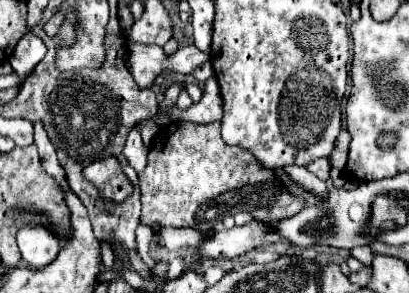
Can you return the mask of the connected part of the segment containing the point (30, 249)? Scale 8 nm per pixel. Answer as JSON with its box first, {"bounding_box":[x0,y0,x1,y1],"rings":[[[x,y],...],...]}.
{"bounding_box":[17,225,61,269],"rings":[[[43,225],[21,227],[17,233],[17,245],[23,261],[27,261],[35,269],[49,265],[49,261],[53,261],[61,251],[59,237]]]}

